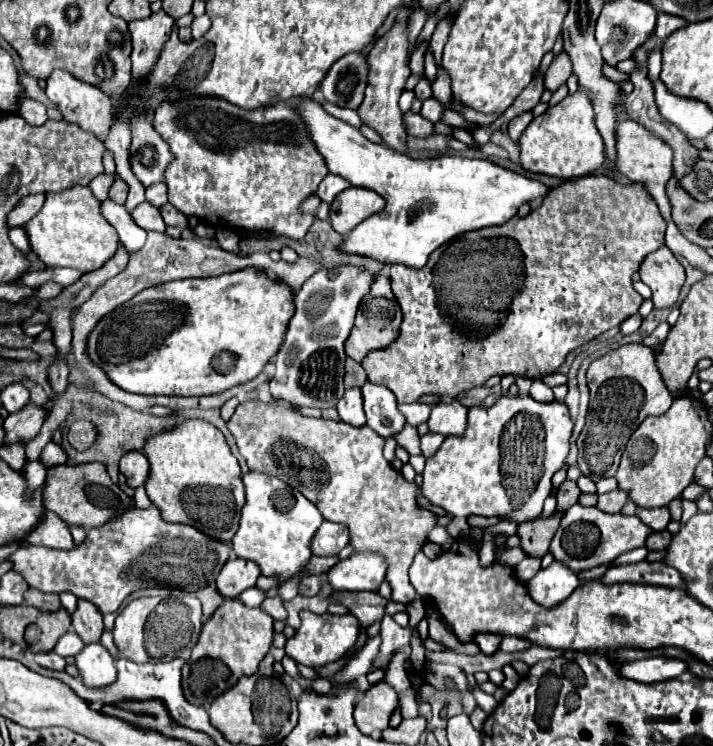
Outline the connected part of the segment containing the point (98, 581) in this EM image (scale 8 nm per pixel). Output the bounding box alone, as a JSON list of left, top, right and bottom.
[7,506,231,614]

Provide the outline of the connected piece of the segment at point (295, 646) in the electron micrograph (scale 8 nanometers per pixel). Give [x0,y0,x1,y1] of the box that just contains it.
[285,610,359,668]

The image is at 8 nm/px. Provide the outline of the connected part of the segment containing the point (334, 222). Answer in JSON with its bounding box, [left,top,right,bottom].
[329,188,385,234]

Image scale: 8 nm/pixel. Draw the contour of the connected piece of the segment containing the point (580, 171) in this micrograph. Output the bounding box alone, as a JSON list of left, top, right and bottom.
[519,90,605,180]

